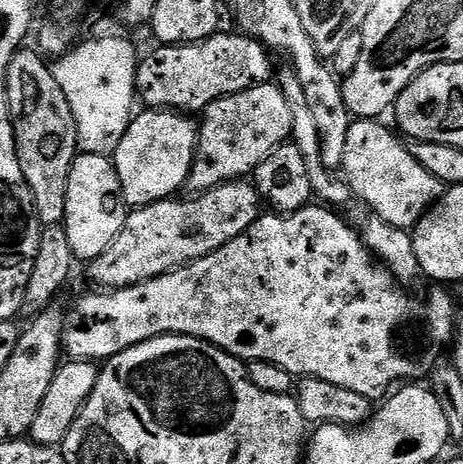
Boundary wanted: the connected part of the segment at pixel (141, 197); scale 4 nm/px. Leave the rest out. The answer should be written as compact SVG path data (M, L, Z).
M144 109L126 129L124 143L118 145L114 162L122 181L124 201L129 208L145 207L163 199L171 199L179 187L188 182L188 174L196 152L198 123L195 118L178 111Z

